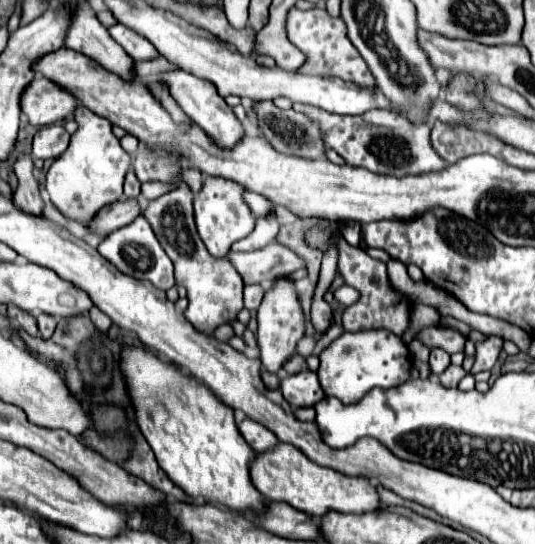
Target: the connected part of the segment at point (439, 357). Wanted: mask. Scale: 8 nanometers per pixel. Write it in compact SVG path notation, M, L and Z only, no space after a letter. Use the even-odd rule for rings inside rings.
M430 349L430 369L432 373L440 375L450 365L450 355L444 349Z

